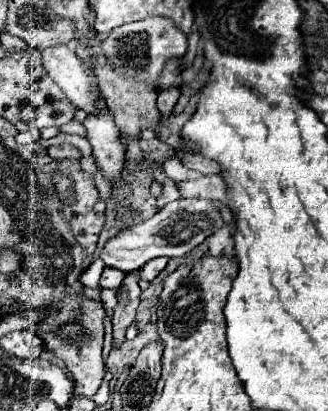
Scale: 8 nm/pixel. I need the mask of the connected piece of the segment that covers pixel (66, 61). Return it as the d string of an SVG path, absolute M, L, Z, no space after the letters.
M61 44L55 48L41 48L39 52L45 72L57 82L61 90L65 90L67 98L85 112L93 112L95 96L91 96L91 84L95 84L95 78L89 78L85 74L85 68L77 54Z

